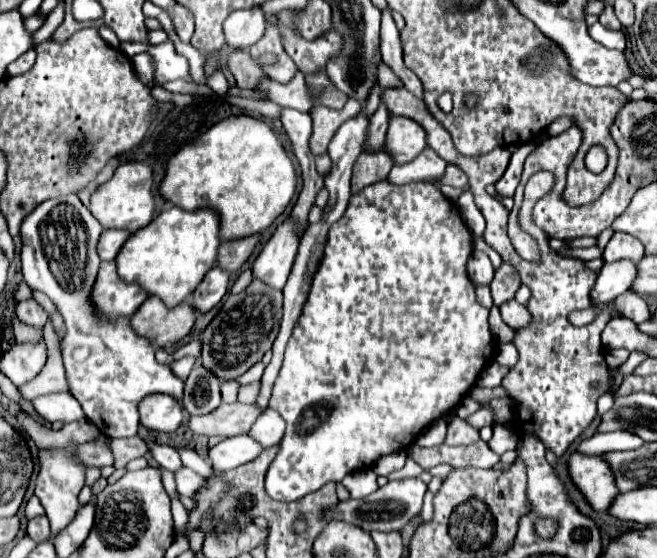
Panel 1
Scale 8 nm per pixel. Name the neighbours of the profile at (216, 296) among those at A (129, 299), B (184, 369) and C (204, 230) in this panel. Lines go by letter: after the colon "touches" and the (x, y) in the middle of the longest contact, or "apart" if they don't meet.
A: apart
B: apart
C: touches (201, 281)

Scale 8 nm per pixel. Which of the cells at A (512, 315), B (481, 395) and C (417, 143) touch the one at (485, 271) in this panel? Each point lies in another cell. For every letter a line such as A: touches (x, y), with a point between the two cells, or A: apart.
A: apart
B: apart
C: apart

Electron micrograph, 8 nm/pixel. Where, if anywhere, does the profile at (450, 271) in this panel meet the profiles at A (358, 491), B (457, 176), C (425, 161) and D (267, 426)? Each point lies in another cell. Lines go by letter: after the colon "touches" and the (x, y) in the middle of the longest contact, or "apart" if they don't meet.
A: touches (353, 471)
B: touches (436, 184)
C: touches (406, 182)
D: touches (282, 421)

